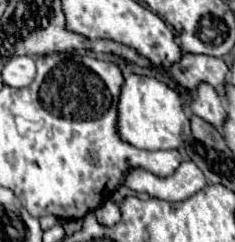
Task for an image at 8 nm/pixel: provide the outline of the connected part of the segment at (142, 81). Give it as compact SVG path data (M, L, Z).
M129 74L119 96L119 134L125 142L143 150L179 148L191 134L191 124L179 92L153 76Z

